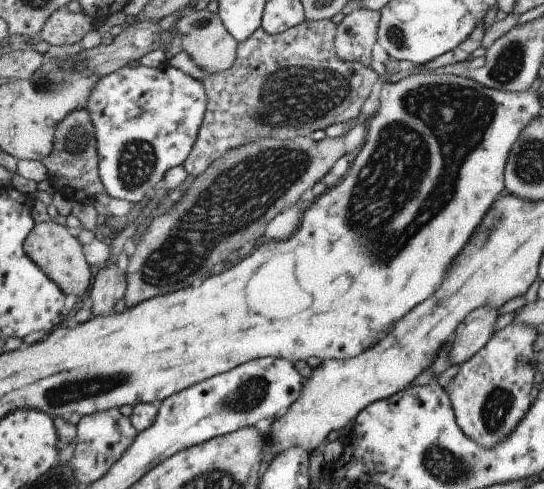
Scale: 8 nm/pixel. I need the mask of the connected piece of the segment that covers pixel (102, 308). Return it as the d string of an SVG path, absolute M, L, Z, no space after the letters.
M116 264L103 265L93 276L89 300L91 300L91 314L107 314L116 300L122 298L126 277L118 276Z

